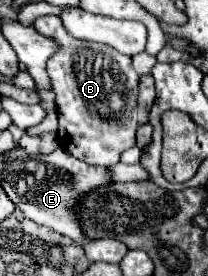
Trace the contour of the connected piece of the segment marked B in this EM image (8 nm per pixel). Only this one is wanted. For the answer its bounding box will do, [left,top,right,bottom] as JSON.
[34,16,140,166]

